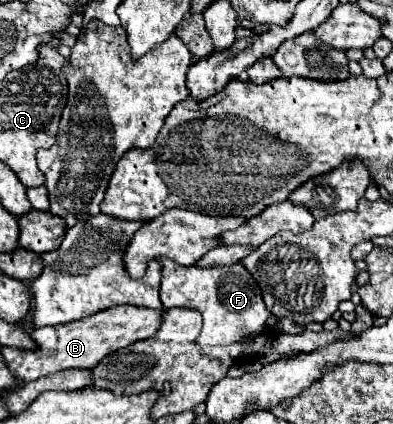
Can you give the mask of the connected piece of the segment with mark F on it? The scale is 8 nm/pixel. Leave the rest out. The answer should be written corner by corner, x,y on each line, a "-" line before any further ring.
171,259
163,263
161,279
161,303
165,309
189,307
199,309
203,315
203,331
197,339
199,347
217,347
237,343
249,333
261,333
271,311
263,303
261,289
251,273
241,265
233,263
227,267
183,267

